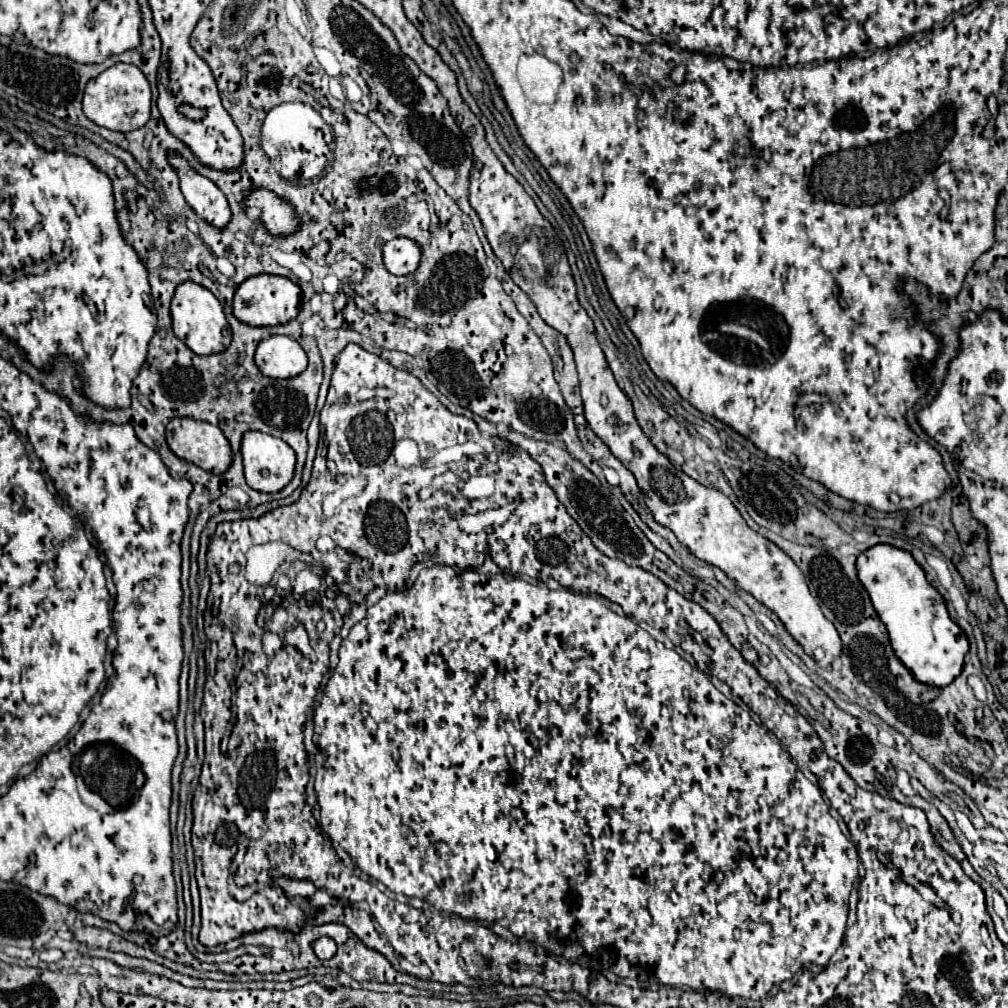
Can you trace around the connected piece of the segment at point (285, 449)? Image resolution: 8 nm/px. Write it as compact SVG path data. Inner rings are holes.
M247 431L241 441L241 455L243 455L247 485L255 491L275 493L275 491L281 491L293 479L295 451L283 439L271 437L261 431Z

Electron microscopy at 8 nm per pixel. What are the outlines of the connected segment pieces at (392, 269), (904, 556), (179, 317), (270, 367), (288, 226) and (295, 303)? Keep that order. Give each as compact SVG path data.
M393 239L383 247L385 267L393 275L409 275L419 267L419 247L411 239Z
M875 545L857 557L857 575L889 631L889 641L897 659L919 683L933 687L949 685L963 669L969 641L963 629L949 617L945 599L925 579L913 555L891 545Z
M185 281L177 287L175 297L171 301L171 319L173 319L173 333L197 355L221 353L231 343L231 327L225 319L221 303L209 289L193 281Z
M271 335L257 345L255 363L267 377L291 379L305 371L307 355L295 339L287 335Z
M253 189L245 199L245 207L259 207L261 219L273 235L289 235L299 227L295 209L285 199L273 195L267 189Z
M261 273L255 277L245 279L233 297L233 315L251 325L251 327L269 327L269 325L281 325L287 323L291 319L297 317L299 313L299 303L301 303L301 289L299 285L295 285L291 279L287 277L279 277L279 275L269 275L269 273Z

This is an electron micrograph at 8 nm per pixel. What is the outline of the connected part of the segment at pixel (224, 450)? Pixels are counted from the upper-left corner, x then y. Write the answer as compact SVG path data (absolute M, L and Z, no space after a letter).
M191 417L171 419L167 423L167 445L181 459L185 459L185 461L189 461L189 463L193 463L193 465L197 465L205 471L211 471L215 475L225 473L231 465L231 445L229 445L229 441L225 439L223 431L217 425L211 425L207 421L197 421L197 419L191 419Z

